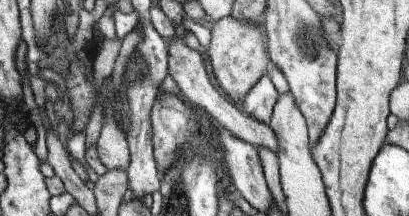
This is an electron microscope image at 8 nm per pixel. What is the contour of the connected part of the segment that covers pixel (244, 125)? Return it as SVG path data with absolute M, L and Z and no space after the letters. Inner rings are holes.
M181 33L175 35L175 39L168 41L168 74L173 77L175 85L179 87L180 96L195 108L199 109L216 127L227 129L231 135L235 135L237 139L253 145L257 149L259 147L268 148L275 155L279 153L279 143L277 143L277 135L273 133L273 129L269 124L259 123L251 117L247 117L241 109L238 109L233 101L229 101L229 97L219 91L217 87L213 87L205 63L203 55L197 49L187 47L187 43L183 41Z

